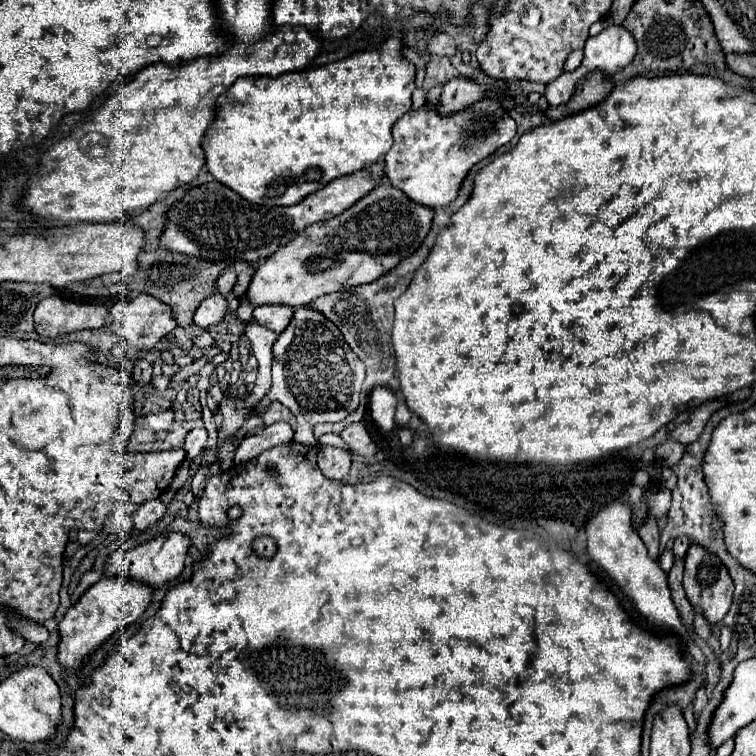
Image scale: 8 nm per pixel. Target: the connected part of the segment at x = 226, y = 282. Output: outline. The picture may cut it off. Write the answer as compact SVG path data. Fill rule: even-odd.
M226 268L226 270L220 274L220 278L216 280L216 288L218 288L222 294L226 294L226 292L232 290L234 282L236 282L236 272L234 272L232 268Z

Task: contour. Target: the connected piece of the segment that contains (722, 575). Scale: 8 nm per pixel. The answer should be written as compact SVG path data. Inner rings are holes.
M690 544L690 550L688 550L684 562L686 562L684 590L686 590L690 604L694 608L702 610L702 614L710 626L722 622L722 618L726 616L726 612L732 606L732 594L734 594L734 584L732 584L732 578L728 576L726 566L722 564L720 558L716 558L714 554L710 554L708 550L704 550L698 544Z

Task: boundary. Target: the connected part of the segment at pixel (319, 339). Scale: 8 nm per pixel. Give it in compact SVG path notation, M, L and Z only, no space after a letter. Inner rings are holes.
M312 306L294 308L294 316L292 316L288 328L274 342L272 352L274 352L272 388L268 392L268 398L282 402L296 416L298 426L296 426L294 440L308 444L308 446L314 446L314 442L312 442L312 426L314 424L318 424L318 422L340 422L350 412L354 412L358 408L360 386L364 382L364 364L352 352L352 348L344 342L342 332L338 328L334 328L334 324L322 312L316 312Z

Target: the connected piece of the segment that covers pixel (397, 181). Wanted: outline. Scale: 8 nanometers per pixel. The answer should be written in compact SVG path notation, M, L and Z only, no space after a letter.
M484 98L452 116L440 116L438 108L430 108L428 104L418 110L408 110L396 120L392 134L394 144L384 156L386 178L410 200L416 200L416 204L438 208L456 198L460 182L474 164L516 136L516 122L500 102Z

